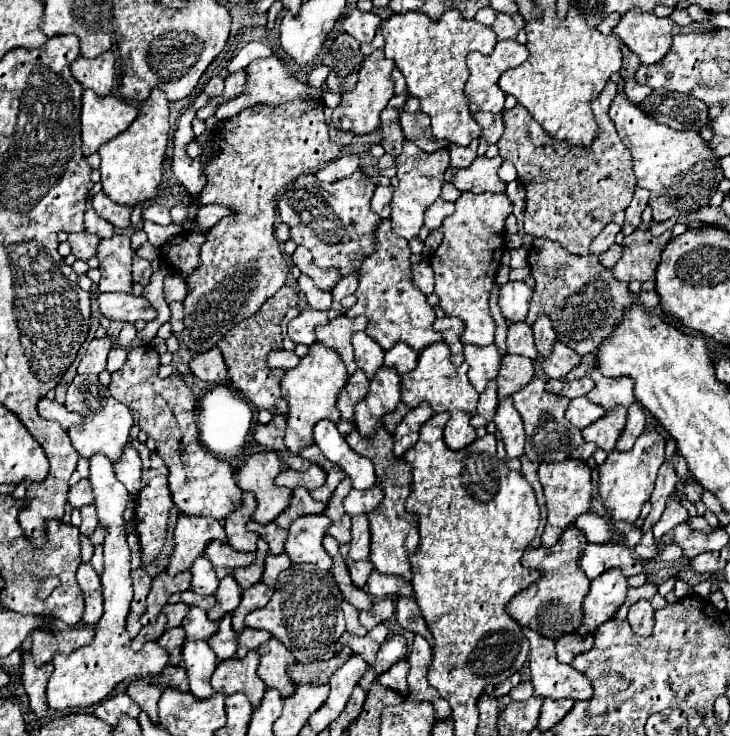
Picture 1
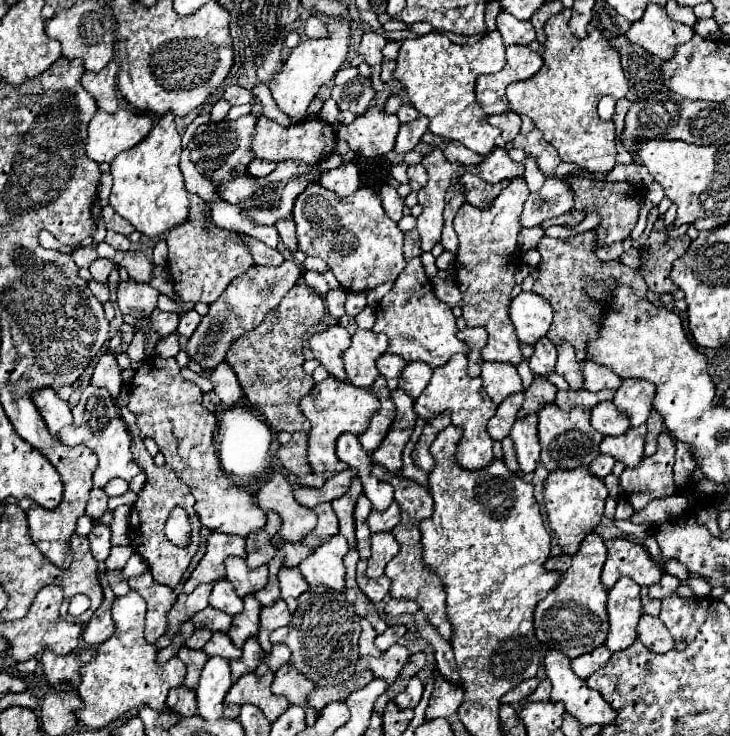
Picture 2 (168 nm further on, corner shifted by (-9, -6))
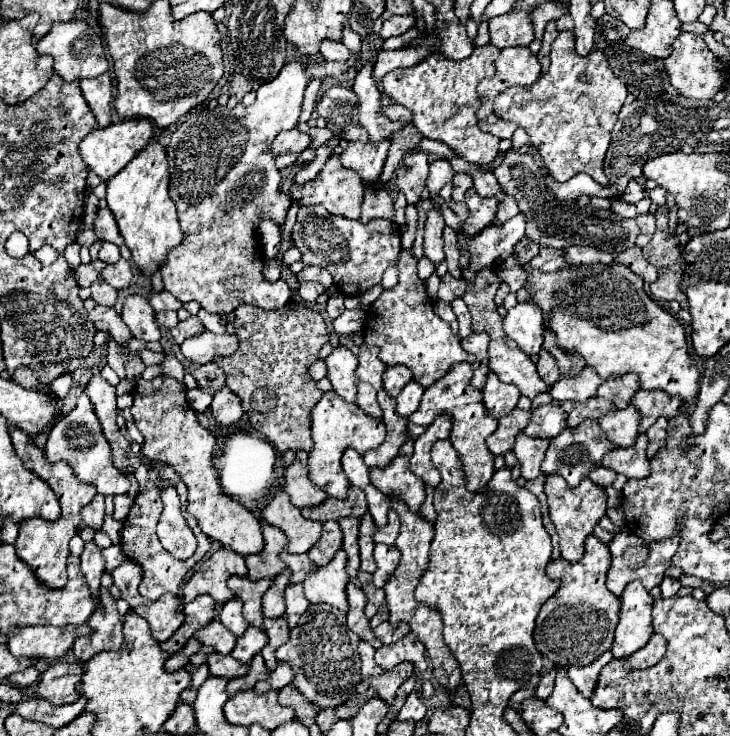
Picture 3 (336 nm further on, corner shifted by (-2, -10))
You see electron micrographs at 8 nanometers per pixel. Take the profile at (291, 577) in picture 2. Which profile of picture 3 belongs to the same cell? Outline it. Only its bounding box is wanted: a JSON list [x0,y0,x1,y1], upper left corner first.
[284,584,308,628]

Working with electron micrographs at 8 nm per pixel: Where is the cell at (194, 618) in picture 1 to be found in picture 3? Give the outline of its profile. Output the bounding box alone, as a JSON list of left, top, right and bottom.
[208,652,248,680]

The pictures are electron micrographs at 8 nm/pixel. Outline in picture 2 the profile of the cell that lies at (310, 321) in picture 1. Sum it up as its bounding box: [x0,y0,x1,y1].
[309,326,351,380]

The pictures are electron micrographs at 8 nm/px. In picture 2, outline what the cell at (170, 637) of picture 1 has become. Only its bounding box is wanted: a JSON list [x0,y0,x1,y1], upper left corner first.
[177,648,209,690]

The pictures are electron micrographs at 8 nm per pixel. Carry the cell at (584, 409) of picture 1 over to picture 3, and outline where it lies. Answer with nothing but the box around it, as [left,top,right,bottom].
[598,408,640,446]

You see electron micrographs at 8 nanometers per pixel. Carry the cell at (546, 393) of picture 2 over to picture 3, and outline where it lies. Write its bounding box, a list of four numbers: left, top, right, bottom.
[524,402,566,438]

